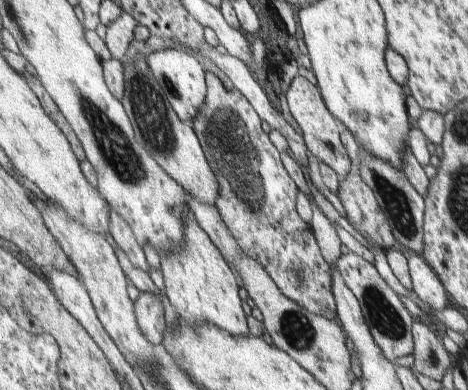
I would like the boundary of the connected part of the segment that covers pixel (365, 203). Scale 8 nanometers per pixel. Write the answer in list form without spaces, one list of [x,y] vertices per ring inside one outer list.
[[[354,167],[350,176],[341,180],[338,197],[348,221],[366,240],[372,240],[384,252],[399,243],[373,190],[363,181],[358,167]]]

